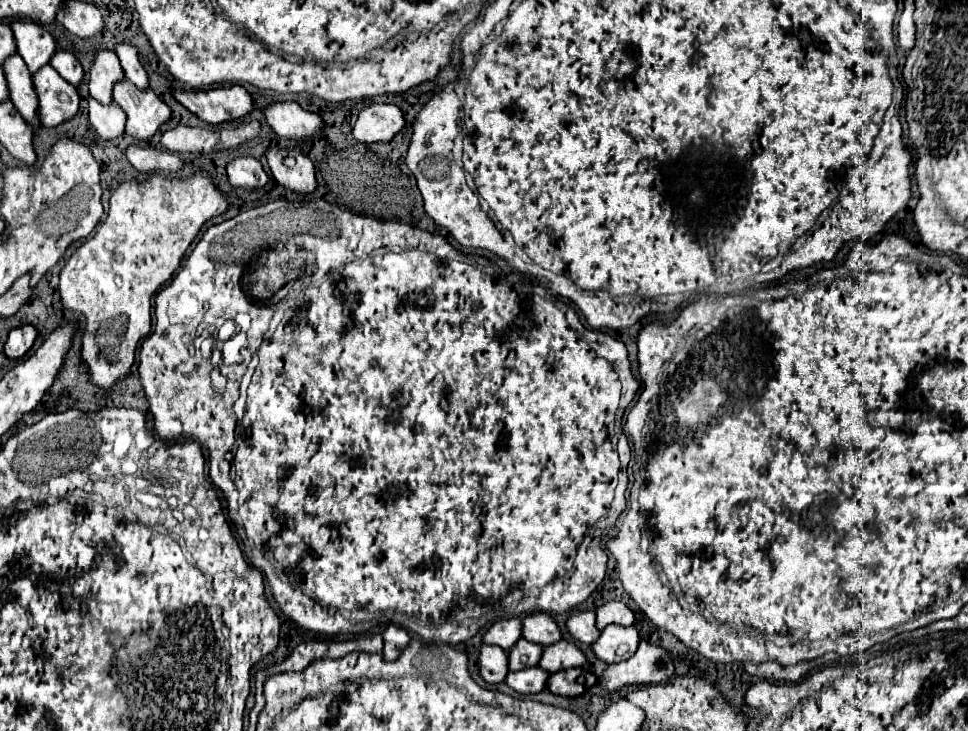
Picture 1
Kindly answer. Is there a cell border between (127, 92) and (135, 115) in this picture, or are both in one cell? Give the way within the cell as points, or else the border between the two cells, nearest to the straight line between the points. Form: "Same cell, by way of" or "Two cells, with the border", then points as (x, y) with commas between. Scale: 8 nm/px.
Same cell, by way of (131, 104)

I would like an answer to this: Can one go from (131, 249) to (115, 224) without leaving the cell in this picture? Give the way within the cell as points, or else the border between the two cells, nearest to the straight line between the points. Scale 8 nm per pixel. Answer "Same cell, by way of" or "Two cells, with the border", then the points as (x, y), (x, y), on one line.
Same cell, by way of (131, 234)

